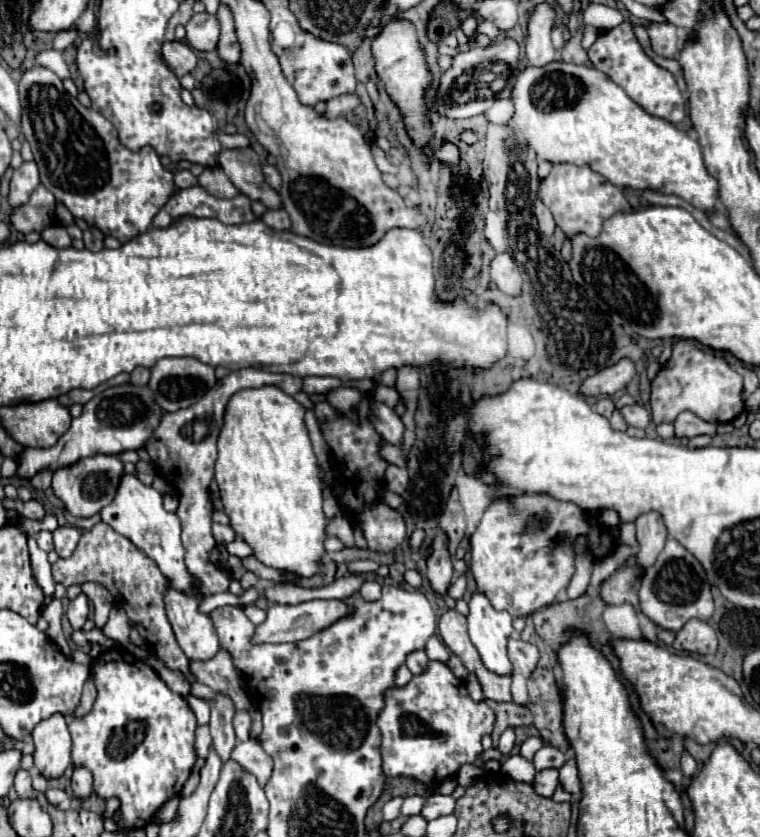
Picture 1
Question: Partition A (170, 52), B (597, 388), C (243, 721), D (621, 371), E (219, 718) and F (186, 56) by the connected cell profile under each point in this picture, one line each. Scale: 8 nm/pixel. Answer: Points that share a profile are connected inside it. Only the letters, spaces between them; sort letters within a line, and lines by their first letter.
A F
B D
C
E

